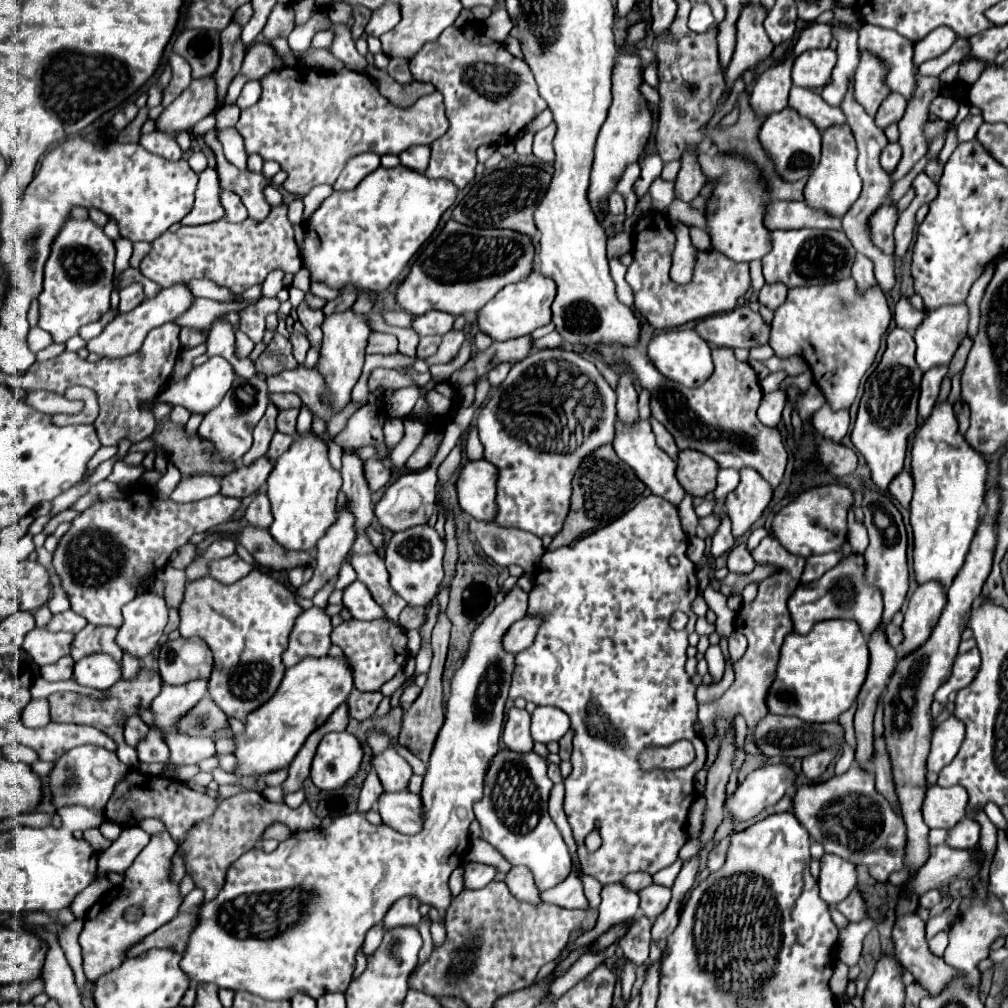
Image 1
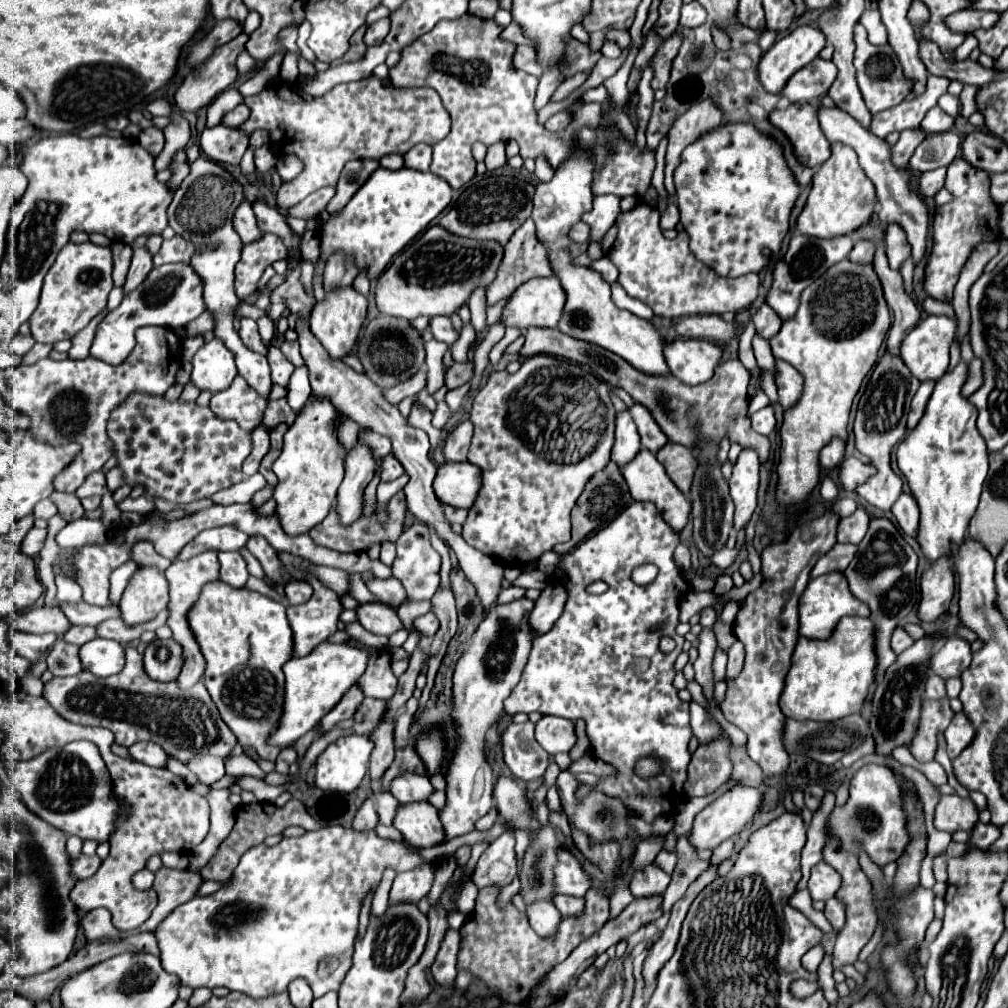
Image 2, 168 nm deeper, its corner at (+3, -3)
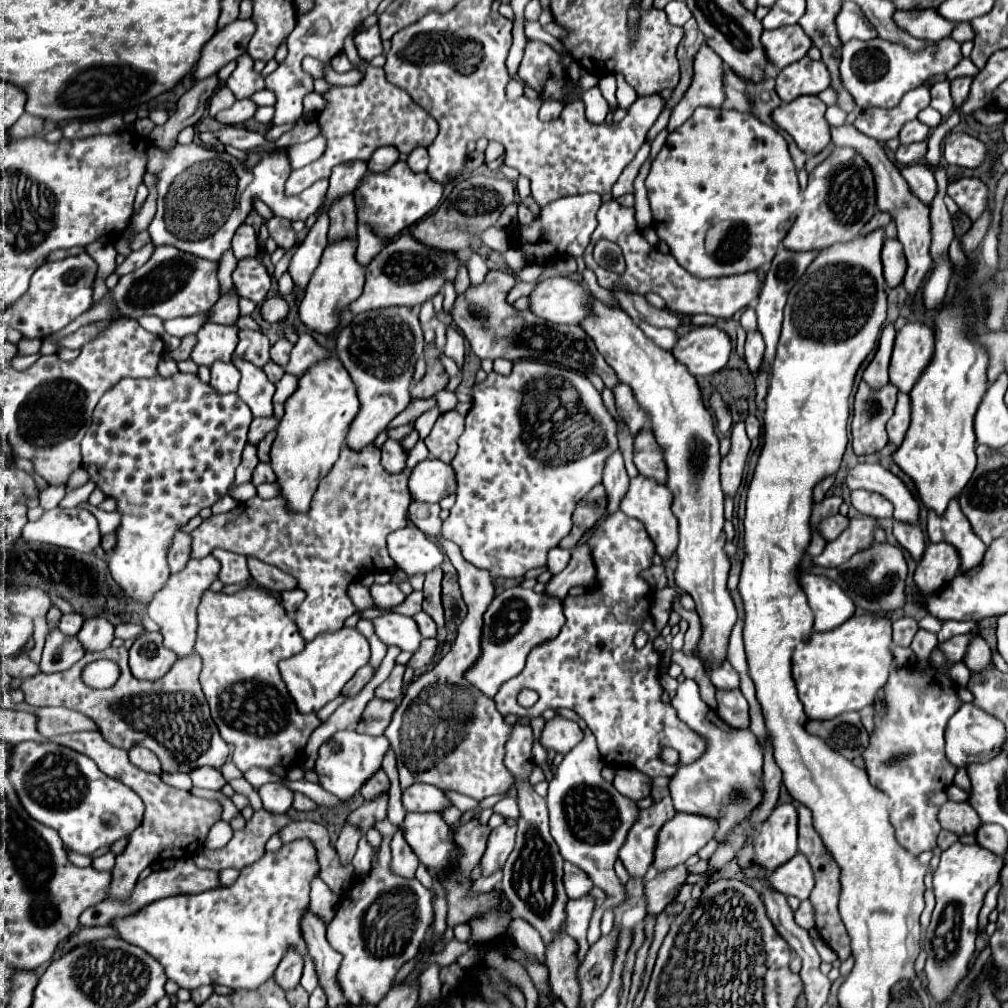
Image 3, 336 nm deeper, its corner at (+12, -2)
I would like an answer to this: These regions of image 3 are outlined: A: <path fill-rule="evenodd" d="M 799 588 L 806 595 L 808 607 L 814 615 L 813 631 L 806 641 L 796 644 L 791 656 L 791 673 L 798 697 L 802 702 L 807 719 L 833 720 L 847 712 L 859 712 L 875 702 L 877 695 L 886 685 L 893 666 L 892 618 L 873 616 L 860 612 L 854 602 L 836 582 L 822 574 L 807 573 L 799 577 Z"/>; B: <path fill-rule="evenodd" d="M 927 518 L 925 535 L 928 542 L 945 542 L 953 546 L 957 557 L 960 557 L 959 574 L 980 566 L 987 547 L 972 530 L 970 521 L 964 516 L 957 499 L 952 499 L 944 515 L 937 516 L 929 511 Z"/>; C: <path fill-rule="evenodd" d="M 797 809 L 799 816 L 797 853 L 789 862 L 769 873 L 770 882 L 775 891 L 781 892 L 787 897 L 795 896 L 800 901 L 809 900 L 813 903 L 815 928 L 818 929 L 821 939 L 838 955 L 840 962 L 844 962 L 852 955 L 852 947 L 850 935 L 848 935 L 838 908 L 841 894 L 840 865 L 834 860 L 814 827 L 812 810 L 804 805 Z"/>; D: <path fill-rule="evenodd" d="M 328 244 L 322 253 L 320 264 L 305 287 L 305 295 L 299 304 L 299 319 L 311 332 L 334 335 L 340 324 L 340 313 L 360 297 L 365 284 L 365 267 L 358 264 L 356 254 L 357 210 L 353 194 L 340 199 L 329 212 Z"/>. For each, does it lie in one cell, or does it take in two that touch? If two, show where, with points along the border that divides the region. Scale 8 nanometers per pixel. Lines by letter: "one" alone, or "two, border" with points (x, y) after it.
A: two, border (858, 611), (833, 629), (823, 632), (813, 631)
B: one
C: two, border (797, 851), (806, 858), (813, 872), (815, 884), (809, 893), (809, 899)
D: two, border (355, 240), (344, 238), (328, 243)

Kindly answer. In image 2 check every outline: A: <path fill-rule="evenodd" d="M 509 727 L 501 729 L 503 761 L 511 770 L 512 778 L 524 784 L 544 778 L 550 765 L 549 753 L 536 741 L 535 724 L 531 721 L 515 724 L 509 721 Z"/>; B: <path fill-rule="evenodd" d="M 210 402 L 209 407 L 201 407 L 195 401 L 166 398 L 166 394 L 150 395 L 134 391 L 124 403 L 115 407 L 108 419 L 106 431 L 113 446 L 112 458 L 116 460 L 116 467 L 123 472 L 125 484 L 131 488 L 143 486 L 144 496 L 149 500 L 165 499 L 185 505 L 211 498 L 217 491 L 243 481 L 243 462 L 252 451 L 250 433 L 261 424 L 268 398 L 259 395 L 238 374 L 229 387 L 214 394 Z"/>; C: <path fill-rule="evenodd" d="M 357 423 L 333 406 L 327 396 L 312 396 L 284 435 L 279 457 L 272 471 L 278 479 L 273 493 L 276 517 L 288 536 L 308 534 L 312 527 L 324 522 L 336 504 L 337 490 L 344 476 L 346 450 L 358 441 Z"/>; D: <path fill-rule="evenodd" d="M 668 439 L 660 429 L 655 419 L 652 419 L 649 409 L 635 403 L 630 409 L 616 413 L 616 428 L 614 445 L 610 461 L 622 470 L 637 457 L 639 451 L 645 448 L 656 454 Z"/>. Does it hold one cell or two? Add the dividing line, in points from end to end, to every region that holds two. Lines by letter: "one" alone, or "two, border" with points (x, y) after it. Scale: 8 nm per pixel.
A: one
B: two, border (210, 406), (220, 418), (234, 419), (249, 434)
C: two, border (344, 416), (337, 425), (336, 432), (338, 440), (345, 450)
D: two, border (628, 410), (637, 429), (639, 442), (642, 447)

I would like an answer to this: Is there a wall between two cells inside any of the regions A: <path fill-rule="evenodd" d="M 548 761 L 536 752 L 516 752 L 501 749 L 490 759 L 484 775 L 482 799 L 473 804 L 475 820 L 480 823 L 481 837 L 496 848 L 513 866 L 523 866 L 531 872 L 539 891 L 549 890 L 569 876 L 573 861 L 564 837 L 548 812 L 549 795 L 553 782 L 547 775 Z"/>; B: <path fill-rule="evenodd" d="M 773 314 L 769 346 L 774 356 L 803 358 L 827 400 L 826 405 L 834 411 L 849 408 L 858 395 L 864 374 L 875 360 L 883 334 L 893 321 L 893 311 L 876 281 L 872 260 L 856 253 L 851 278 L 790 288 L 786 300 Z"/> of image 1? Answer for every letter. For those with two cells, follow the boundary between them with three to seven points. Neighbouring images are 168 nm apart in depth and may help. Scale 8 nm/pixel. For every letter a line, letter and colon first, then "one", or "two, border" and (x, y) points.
A: one
B: two, border (851, 277), (855, 282), (855, 288), (858, 292), (865, 292), (870, 287), (878, 287)

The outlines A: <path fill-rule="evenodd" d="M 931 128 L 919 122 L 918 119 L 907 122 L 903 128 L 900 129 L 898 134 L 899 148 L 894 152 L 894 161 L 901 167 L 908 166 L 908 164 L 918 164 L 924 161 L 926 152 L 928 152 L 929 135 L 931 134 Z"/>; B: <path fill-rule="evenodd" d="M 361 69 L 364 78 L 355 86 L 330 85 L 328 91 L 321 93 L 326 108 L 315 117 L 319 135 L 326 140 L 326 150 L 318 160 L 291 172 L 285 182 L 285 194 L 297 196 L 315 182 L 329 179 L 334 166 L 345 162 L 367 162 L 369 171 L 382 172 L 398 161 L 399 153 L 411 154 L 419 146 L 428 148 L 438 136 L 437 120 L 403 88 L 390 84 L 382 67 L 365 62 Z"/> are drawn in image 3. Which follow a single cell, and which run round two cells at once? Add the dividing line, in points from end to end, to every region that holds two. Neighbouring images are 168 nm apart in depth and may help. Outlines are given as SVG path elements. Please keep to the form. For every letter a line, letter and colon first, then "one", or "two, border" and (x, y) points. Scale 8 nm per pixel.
A: two, border (926, 140), (912, 142), (899, 145)
B: two, border (399, 152), (391, 145), (383, 145), (371, 155), (368, 161)

